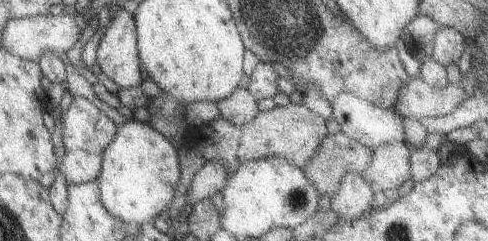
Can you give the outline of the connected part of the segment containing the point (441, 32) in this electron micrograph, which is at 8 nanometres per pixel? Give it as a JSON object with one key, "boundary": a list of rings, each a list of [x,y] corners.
{"boundary":[[[440,26],[432,39],[431,57],[442,67],[456,64],[464,49],[464,37],[454,28]]]}

